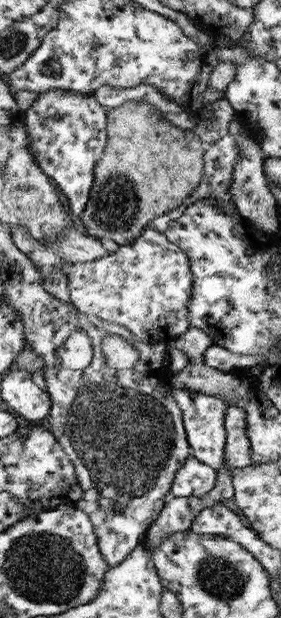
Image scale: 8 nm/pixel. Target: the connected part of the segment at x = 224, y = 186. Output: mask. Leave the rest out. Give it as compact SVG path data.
M222 132L221 139L217 144L206 145L204 155L204 164L202 178L199 181L199 185L190 193L190 196L186 200L182 201L181 206L176 210L170 211L168 214L162 215L160 218L154 220L151 224L153 229L158 230L160 233L165 234L168 231L169 223L180 218L184 211L196 203L196 201L212 201L212 205L222 211L224 215L238 215L238 208L232 200L232 194L230 194L230 185L232 185L232 173L235 166L235 161L239 158L239 145L237 141L233 139L229 132Z

